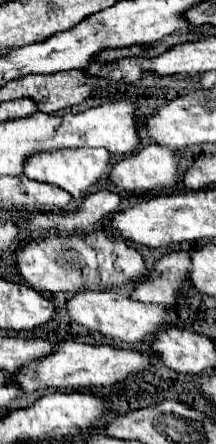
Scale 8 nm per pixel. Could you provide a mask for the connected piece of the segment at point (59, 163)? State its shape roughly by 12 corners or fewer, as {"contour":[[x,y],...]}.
{"contour":[[106,149],[32,155],[24,175],[82,199],[108,169]]}

